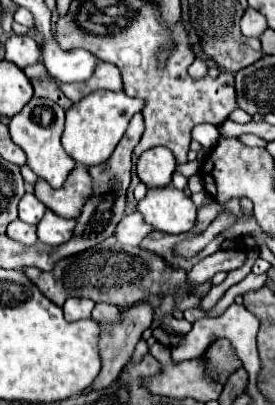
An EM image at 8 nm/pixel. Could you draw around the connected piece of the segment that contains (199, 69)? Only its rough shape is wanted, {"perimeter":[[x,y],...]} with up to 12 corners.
{"perimeter":[[202,56],[192,62],[188,68],[192,78],[206,76],[206,66]]}

